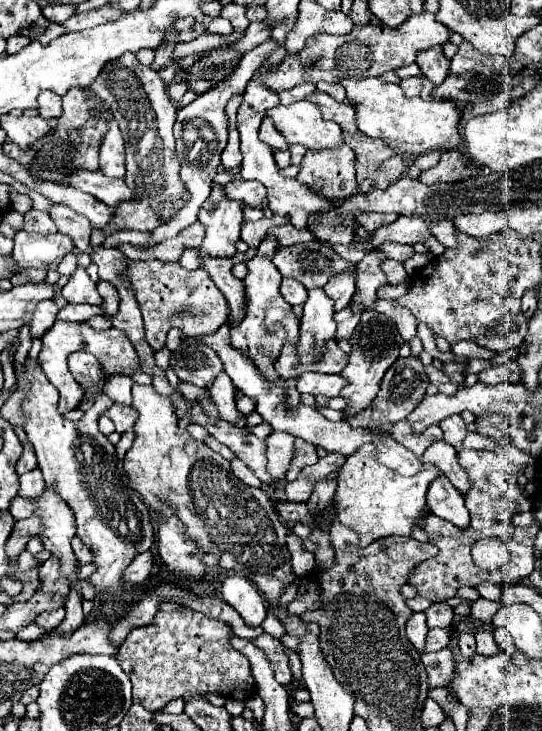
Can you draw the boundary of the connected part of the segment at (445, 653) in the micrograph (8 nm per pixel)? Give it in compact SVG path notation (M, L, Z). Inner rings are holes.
M444 648L440 652L432 652L432 654L424 654L422 662L428 672L428 686L430 688L446 686L450 682L452 674L454 674L454 660L452 660L450 648Z

